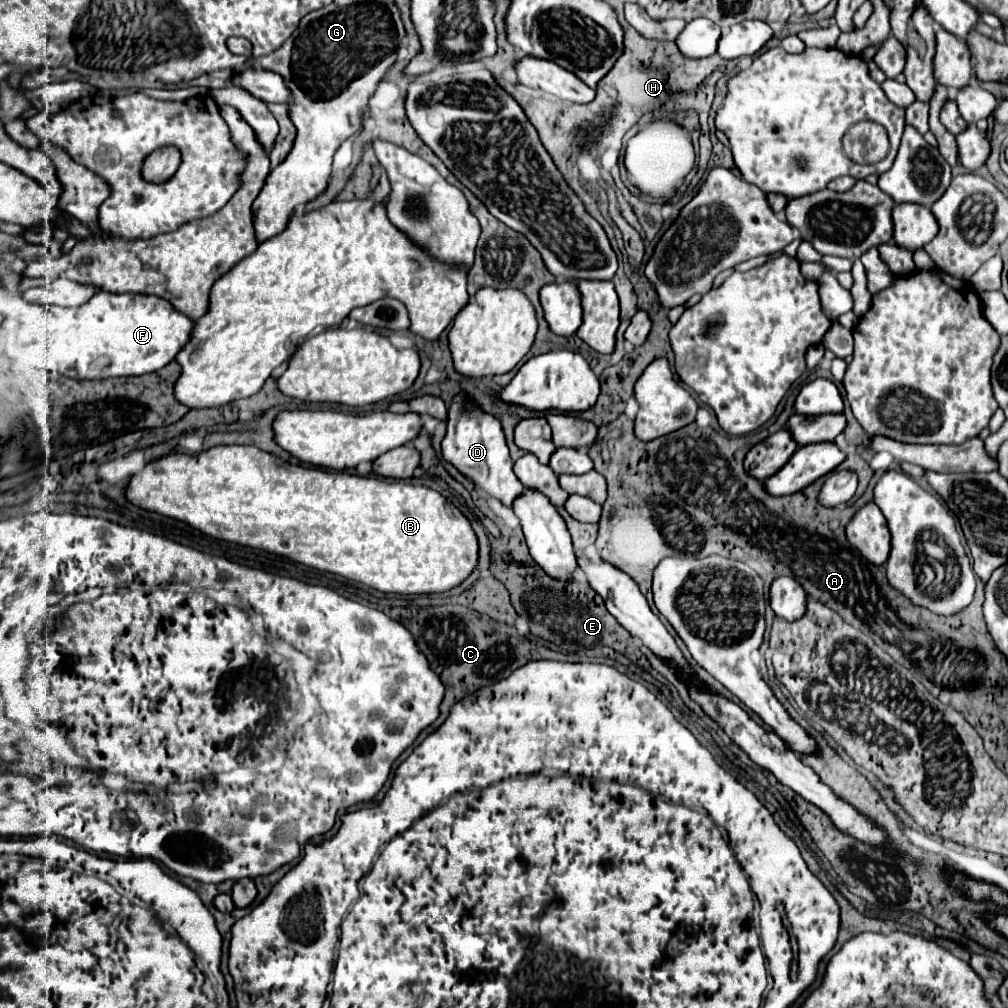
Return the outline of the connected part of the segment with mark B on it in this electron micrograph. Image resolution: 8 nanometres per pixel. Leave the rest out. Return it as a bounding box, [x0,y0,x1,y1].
[128,446,478,594]

